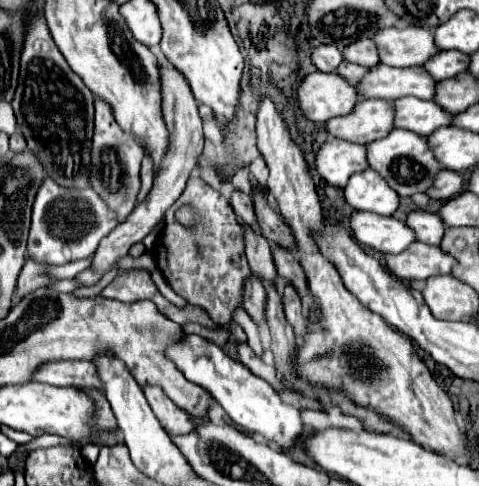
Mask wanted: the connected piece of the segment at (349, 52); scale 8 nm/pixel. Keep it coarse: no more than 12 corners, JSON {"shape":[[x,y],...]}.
{"shape":[[374,40],[344,48],[348,62],[370,66],[380,62]]}

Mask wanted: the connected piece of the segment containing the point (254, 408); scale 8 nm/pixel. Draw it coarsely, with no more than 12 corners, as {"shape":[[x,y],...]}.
{"shape":[[196,334],[164,354],[208,390],[244,432],[282,448],[300,410],[266,380]]}

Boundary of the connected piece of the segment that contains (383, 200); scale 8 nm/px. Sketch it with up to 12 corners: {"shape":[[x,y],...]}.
{"shape":[[372,168],[352,174],[352,208],[392,216],[400,196]]}

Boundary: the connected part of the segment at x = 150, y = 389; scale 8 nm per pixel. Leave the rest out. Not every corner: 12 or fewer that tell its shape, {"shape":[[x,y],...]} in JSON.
{"shape":[[146,384],[144,396],[172,434],[192,430],[190,416],[160,386]]}

